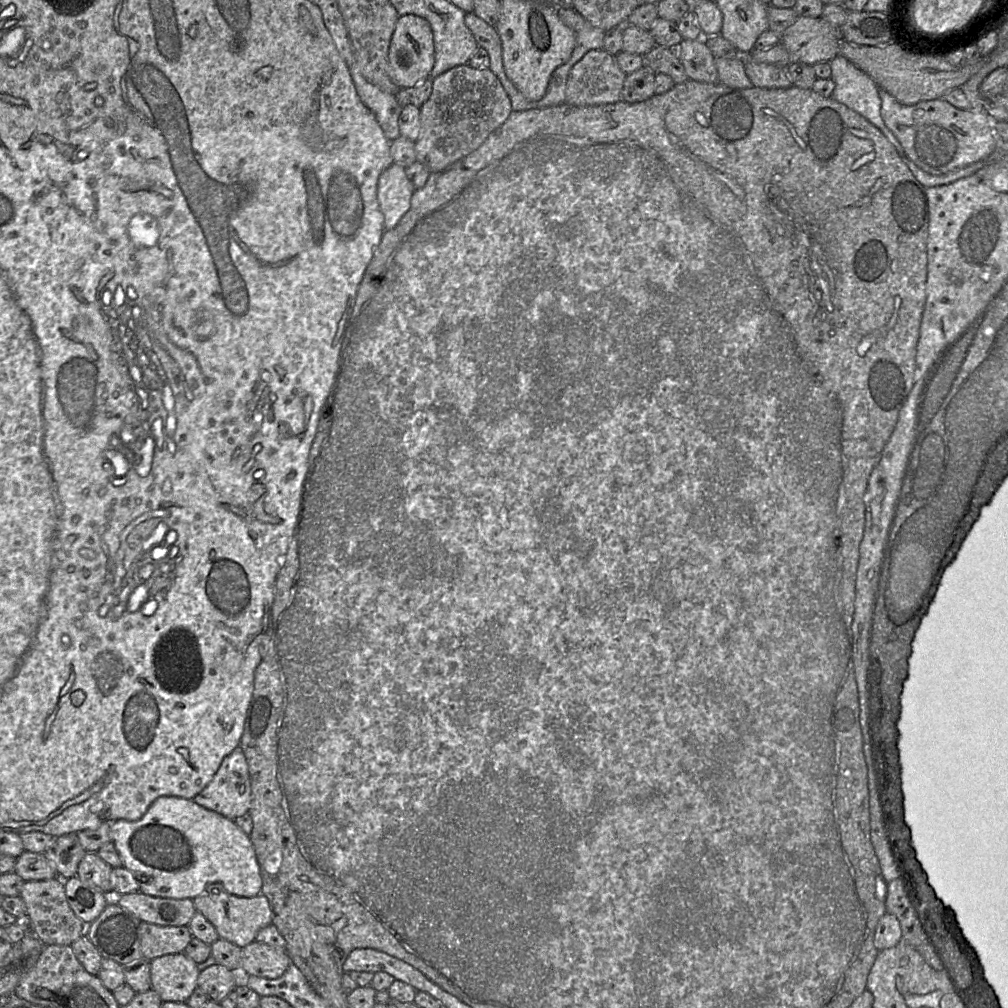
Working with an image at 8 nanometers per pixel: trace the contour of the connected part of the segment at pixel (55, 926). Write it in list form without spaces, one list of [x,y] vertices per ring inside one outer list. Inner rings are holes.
[[[61,878],[25,881],[20,897],[26,905],[26,915],[34,926],[33,934],[44,945],[71,946],[74,941],[86,934],[89,924],[85,924],[71,909],[65,893],[64,881]]]

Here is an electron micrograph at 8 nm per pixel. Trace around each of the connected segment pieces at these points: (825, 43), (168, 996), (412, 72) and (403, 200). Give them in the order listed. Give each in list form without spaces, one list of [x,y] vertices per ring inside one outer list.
[[[798,16],[781,36],[781,43],[790,56],[790,63],[814,65],[831,61],[839,55],[842,41],[840,29],[822,17]]]
[[[185,953],[168,954],[150,961],[152,989],[163,1002],[187,1002],[198,987],[197,963]]]
[[[416,15],[397,19],[389,46],[390,76],[399,88],[413,88],[427,79],[434,64],[433,33],[429,22]]]
[[[392,163],[379,176],[377,199],[384,216],[384,231],[393,229],[410,208],[415,187],[405,169]]]

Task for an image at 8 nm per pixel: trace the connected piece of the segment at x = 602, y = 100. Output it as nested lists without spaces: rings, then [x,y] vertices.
[[[604,49],[588,51],[570,70],[566,83],[565,103],[571,106],[595,106],[622,101],[622,88],[626,74],[620,69],[616,57]]]

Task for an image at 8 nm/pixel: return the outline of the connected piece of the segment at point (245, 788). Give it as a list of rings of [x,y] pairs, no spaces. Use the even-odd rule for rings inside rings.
[[[237,746],[223,759],[212,781],[193,801],[233,820],[249,811],[251,794],[248,763],[241,747]]]

